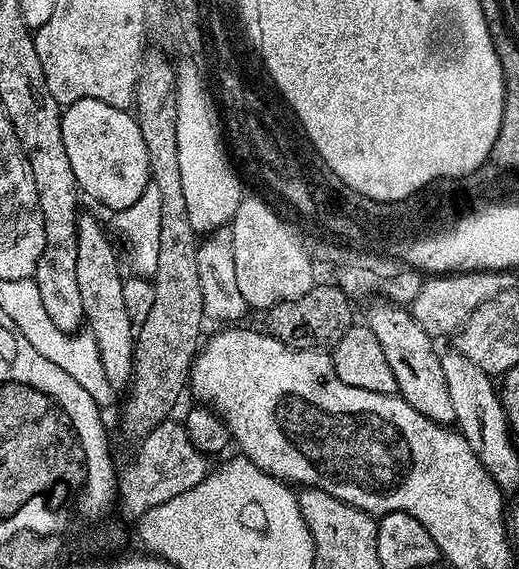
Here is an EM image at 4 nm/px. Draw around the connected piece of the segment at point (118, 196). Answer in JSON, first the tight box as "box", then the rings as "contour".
{"box":[61,98,151,212],"contour":[[[92,98],[77,100],[62,115],[61,140],[65,140],[65,152],[69,152],[69,164],[73,164],[73,176],[80,191],[108,206],[111,212],[129,208],[145,192],[151,177],[138,121],[127,110],[118,110]]]}

